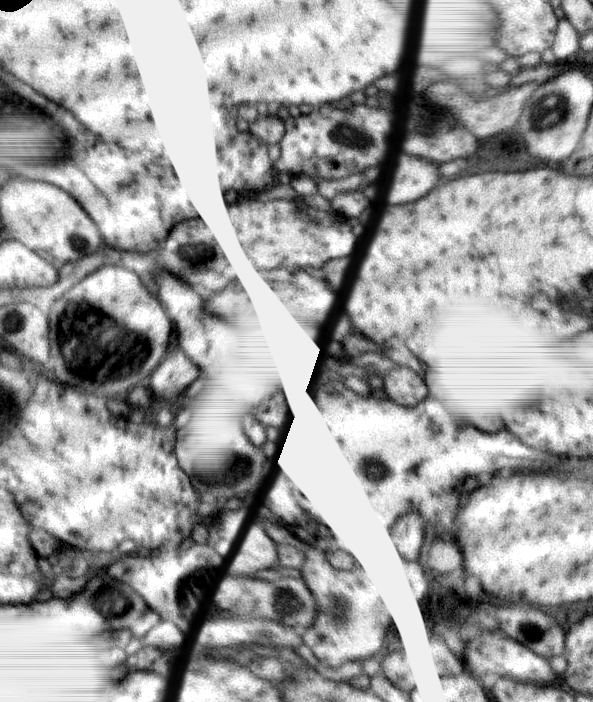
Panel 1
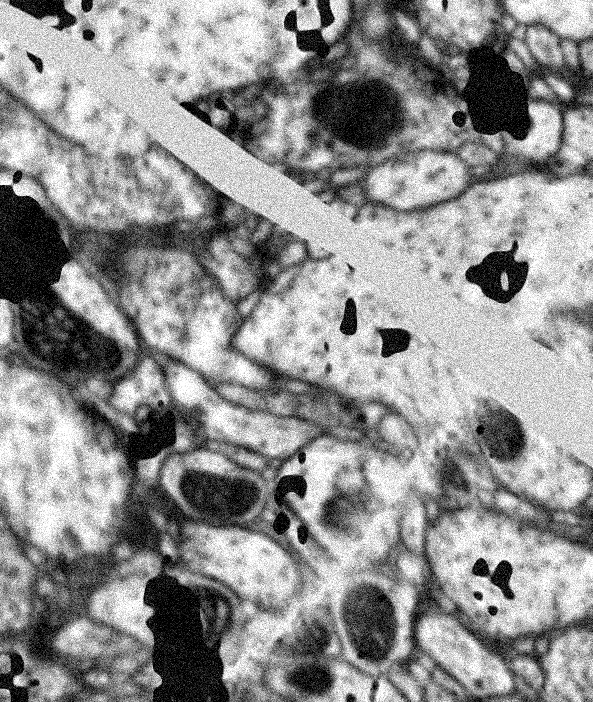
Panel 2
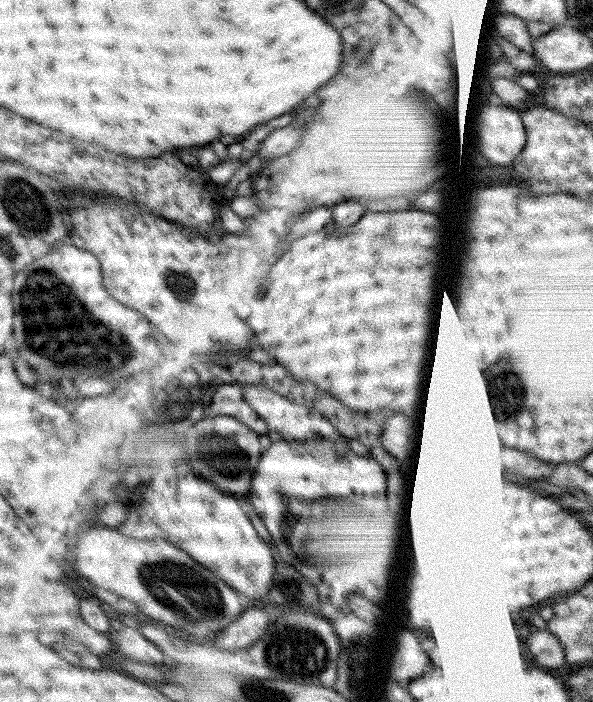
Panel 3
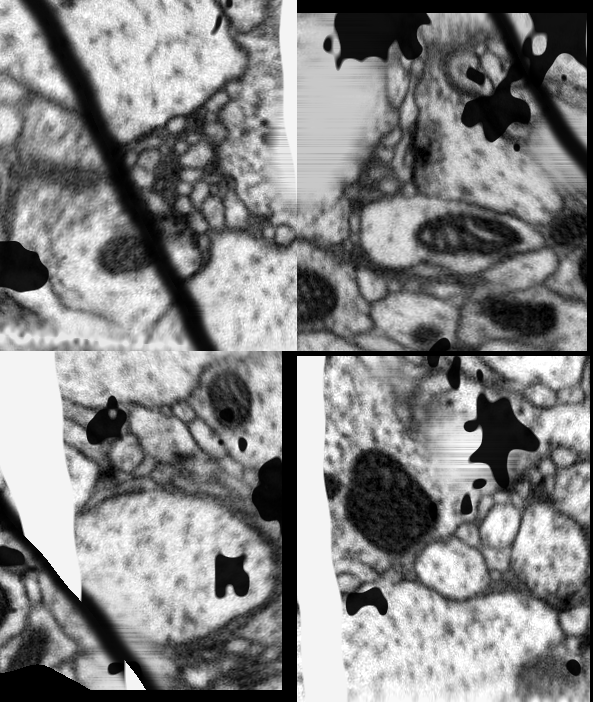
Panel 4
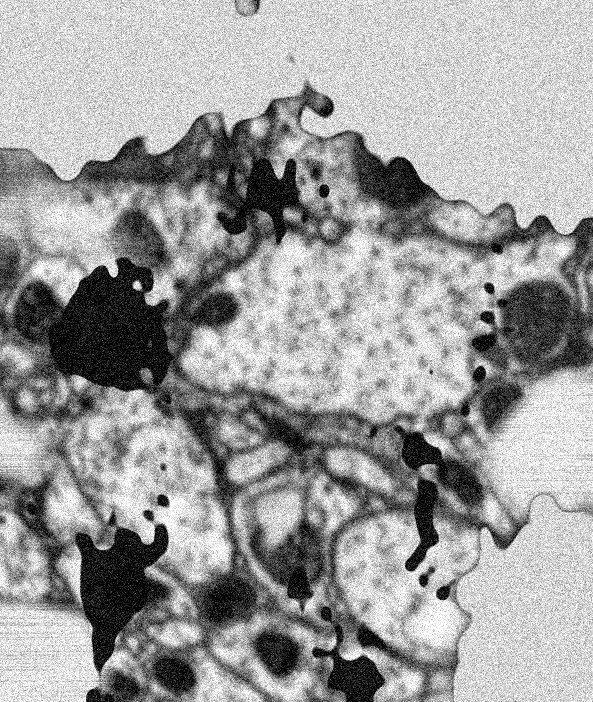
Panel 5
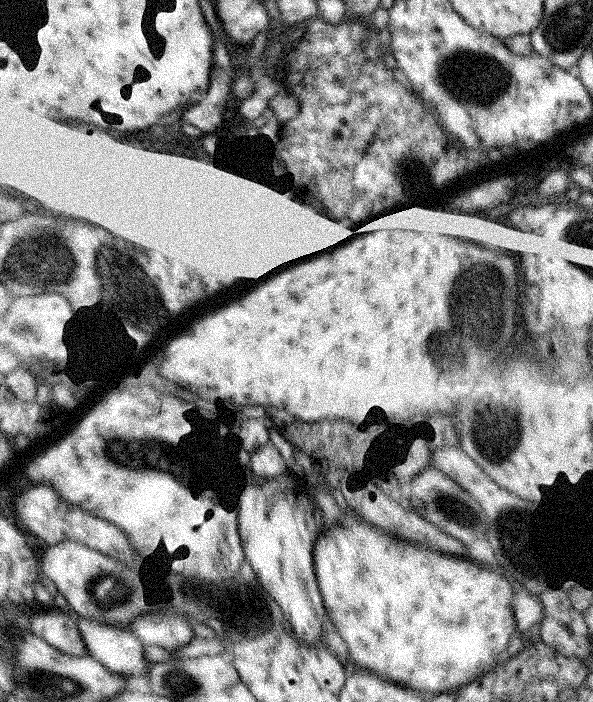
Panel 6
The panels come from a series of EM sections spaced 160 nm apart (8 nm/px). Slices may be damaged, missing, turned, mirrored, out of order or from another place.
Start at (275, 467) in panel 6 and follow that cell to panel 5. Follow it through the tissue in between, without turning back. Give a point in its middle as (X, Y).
(243, 468)

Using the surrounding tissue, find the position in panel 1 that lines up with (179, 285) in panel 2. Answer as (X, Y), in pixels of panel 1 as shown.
(217, 265)

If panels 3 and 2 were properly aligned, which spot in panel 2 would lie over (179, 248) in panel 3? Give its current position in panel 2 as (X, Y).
(157, 249)

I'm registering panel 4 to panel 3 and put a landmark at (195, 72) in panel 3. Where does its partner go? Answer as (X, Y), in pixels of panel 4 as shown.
(155, 58)

